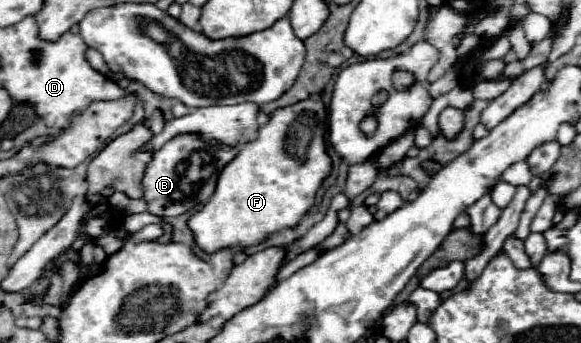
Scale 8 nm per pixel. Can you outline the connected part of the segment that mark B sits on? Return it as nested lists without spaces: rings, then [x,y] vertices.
[[[194,134],[176,136],[168,144],[164,144],[158,152],[152,154],[148,166],[144,168],[142,178],[142,190],[144,200],[148,204],[148,212],[160,218],[174,218],[180,214],[186,214],[200,204],[206,204],[208,198],[216,190],[218,182],[218,170],[222,172],[224,166],[236,156],[238,150],[220,150]]]

